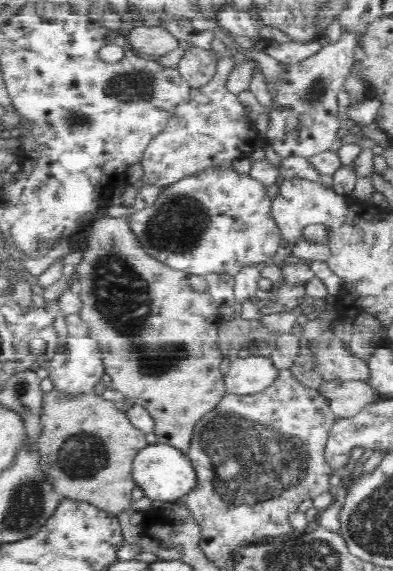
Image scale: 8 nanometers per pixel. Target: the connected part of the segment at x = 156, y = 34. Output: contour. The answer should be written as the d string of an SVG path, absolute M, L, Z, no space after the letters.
M138 24L127 35L131 46L141 54L165 56L179 46L179 41L163 28L145 27Z

